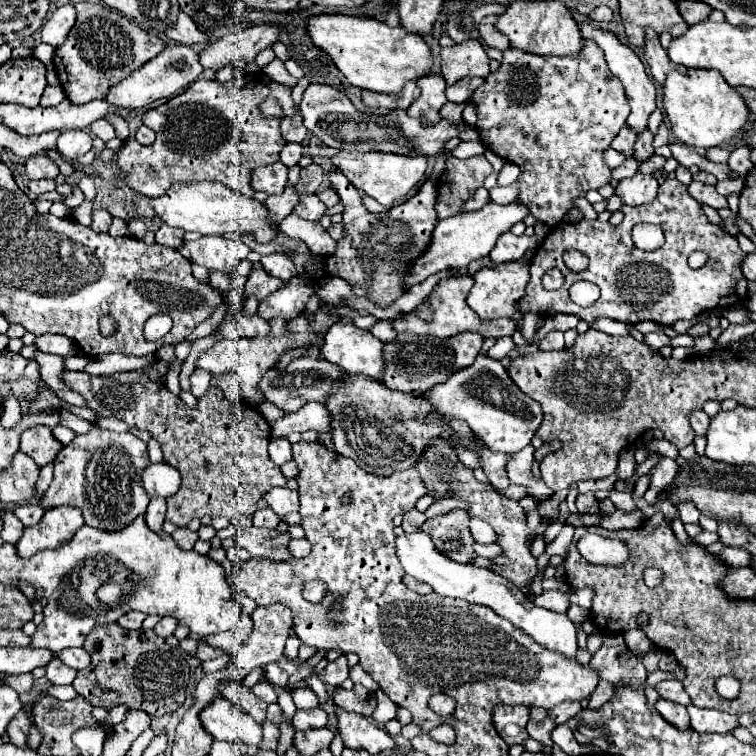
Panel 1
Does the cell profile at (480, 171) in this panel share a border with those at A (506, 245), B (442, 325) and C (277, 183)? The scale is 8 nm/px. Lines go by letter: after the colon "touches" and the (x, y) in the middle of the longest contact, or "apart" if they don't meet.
A: apart
B: apart
C: apart

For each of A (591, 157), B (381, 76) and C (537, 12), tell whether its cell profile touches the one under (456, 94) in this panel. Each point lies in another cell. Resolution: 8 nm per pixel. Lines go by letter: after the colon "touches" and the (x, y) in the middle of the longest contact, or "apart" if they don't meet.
A: touches (477, 88)
B: apart
C: apart

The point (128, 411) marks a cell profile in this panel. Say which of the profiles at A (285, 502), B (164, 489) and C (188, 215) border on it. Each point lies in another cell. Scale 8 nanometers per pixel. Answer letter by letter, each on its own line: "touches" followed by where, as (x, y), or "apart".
A: touches (271, 488)
B: touches (179, 472)
C: apart

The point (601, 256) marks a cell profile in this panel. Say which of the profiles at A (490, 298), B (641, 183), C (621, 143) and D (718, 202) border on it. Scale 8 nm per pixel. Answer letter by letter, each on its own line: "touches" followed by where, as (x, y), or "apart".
A: touches (524, 291)
B: touches (644, 204)
C: apart
D: touches (692, 196)

